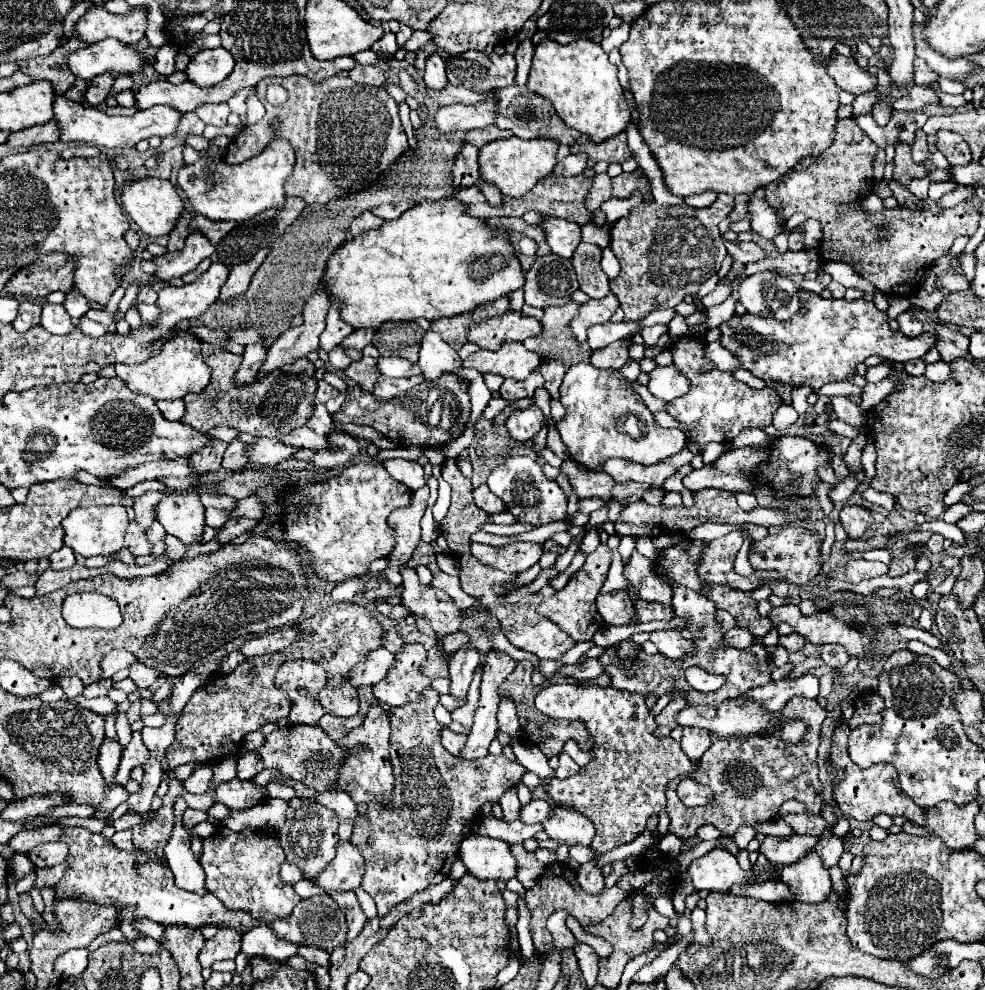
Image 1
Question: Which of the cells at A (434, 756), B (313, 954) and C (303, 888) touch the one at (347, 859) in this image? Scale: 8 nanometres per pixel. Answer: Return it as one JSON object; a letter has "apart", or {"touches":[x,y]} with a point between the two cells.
{"A":{"touches":[362,857]},"B":"apart","C":{"touches":[318,887]}}

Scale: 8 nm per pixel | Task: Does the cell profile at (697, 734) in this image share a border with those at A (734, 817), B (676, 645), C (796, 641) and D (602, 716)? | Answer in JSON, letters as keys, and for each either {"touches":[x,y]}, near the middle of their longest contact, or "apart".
{"A":{"touches":[704,752]},"B":"apart","C":"apart","D":{"touches":[686,754]}}

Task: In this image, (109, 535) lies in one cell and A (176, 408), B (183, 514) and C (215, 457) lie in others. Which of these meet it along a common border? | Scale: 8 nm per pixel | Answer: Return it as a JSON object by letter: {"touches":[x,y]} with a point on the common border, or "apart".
{"A":"apart","B":"apart","C":"apart"}

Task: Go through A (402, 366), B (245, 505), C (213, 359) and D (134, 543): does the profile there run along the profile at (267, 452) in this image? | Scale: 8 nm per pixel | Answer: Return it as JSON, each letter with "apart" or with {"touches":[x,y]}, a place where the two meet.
{"A":"apart","B":"apart","C":{"touches":[268,437]},"D":"apart"}

